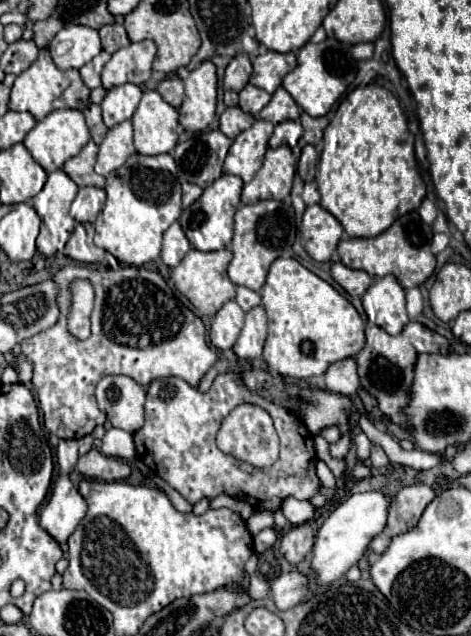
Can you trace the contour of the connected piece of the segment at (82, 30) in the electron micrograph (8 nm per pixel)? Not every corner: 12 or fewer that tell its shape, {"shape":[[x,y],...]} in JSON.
{"shape":[[63,27],[49,53],[59,69],[79,69],[101,53],[91,27]]}

